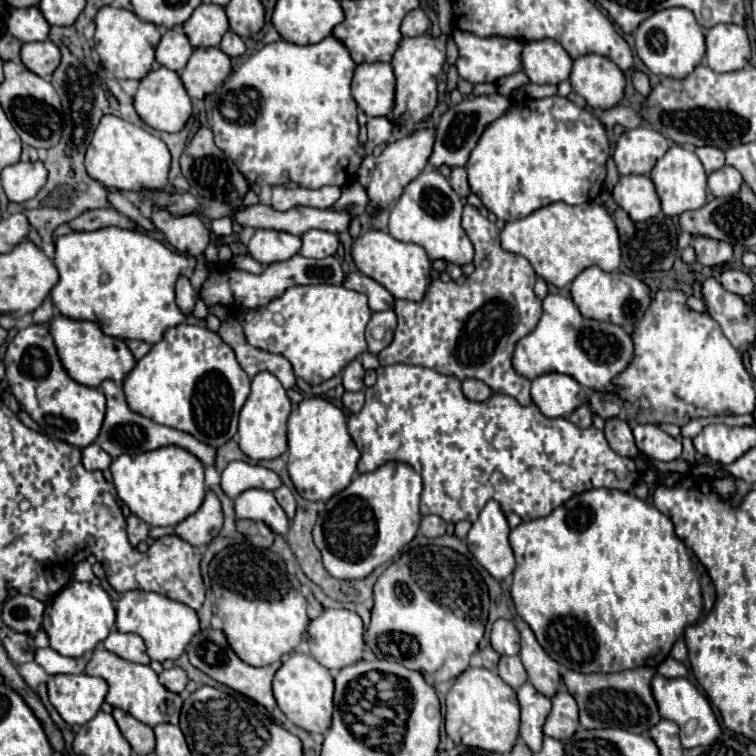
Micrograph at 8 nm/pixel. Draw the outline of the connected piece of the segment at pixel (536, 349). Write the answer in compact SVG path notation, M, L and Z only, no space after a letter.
M548 294L542 300L542 306L544 314L536 330L516 344L514 350L516 372L520 372L530 380L548 372L560 372L576 378L584 388L618 396L620 386L614 384L614 378L632 364L634 358L632 336L620 326L584 318L568 296Z

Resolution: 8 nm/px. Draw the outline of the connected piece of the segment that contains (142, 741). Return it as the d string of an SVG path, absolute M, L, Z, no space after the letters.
M118 708L112 712L112 716L114 716L120 732L130 742L130 746L136 754L152 754L154 752L156 738L154 738L154 730L150 726L138 722L134 716L130 716Z

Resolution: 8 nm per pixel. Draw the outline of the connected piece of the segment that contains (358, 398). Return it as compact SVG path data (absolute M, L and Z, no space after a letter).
M362 390L360 392L344 392L342 404L350 412L360 412L360 408L364 406L364 392Z

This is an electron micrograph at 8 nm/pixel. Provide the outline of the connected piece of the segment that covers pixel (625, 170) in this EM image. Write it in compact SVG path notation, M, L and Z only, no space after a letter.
M638 126L626 130L612 154L620 174L650 174L654 164L668 152L670 142L660 132Z

